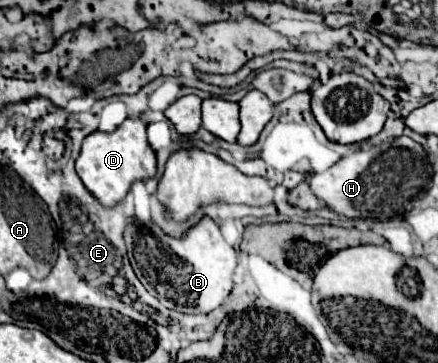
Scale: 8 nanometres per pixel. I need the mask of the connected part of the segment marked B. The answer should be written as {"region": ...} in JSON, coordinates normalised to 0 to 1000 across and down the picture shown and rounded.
{"region":[[[463,598],[422,658],[381,653],[358,620],[322,625],[313,609],[285,636],[290,697],[308,758],[326,791],[381,851],[454,868],[495,851],[532,796],[532,747],[541,736],[541,691],[509,658],[482,598]]]}

